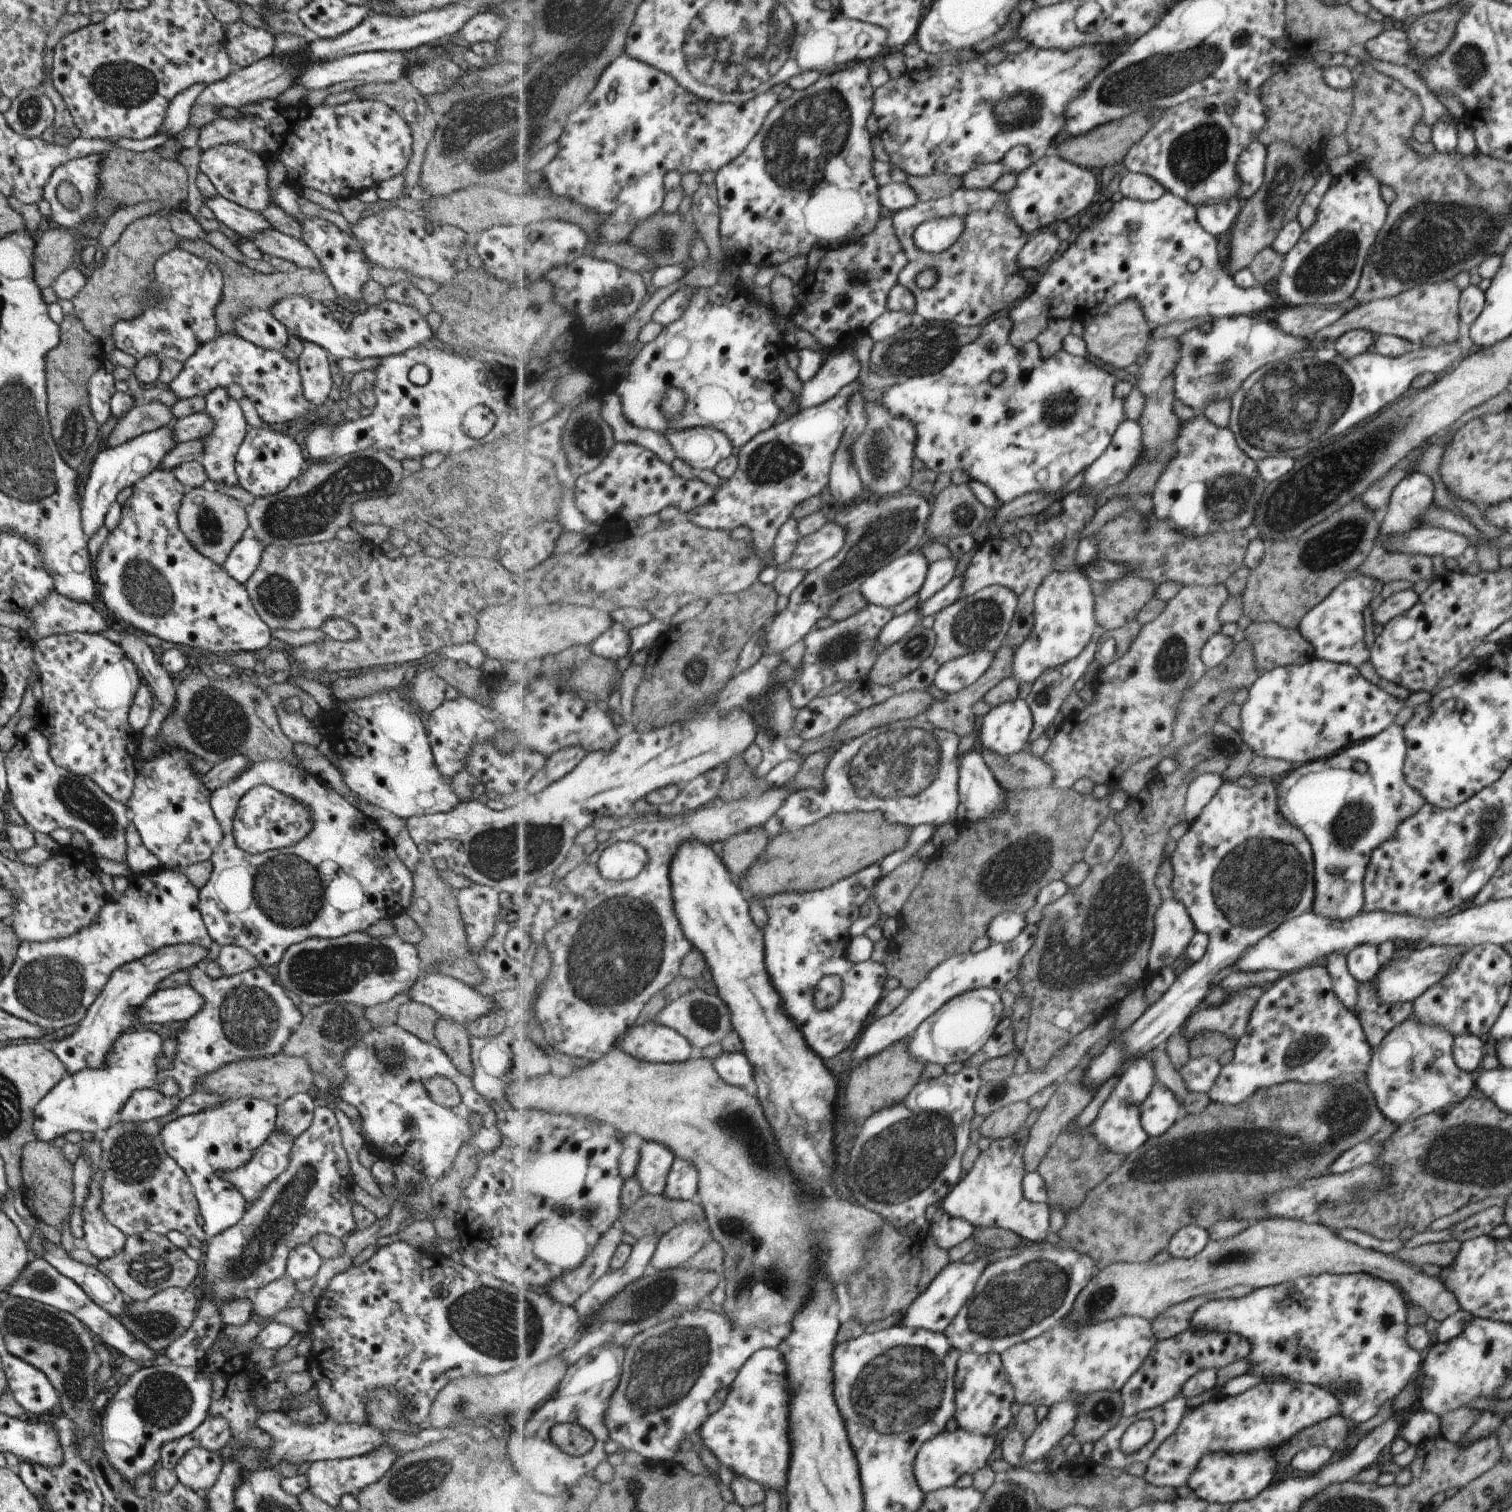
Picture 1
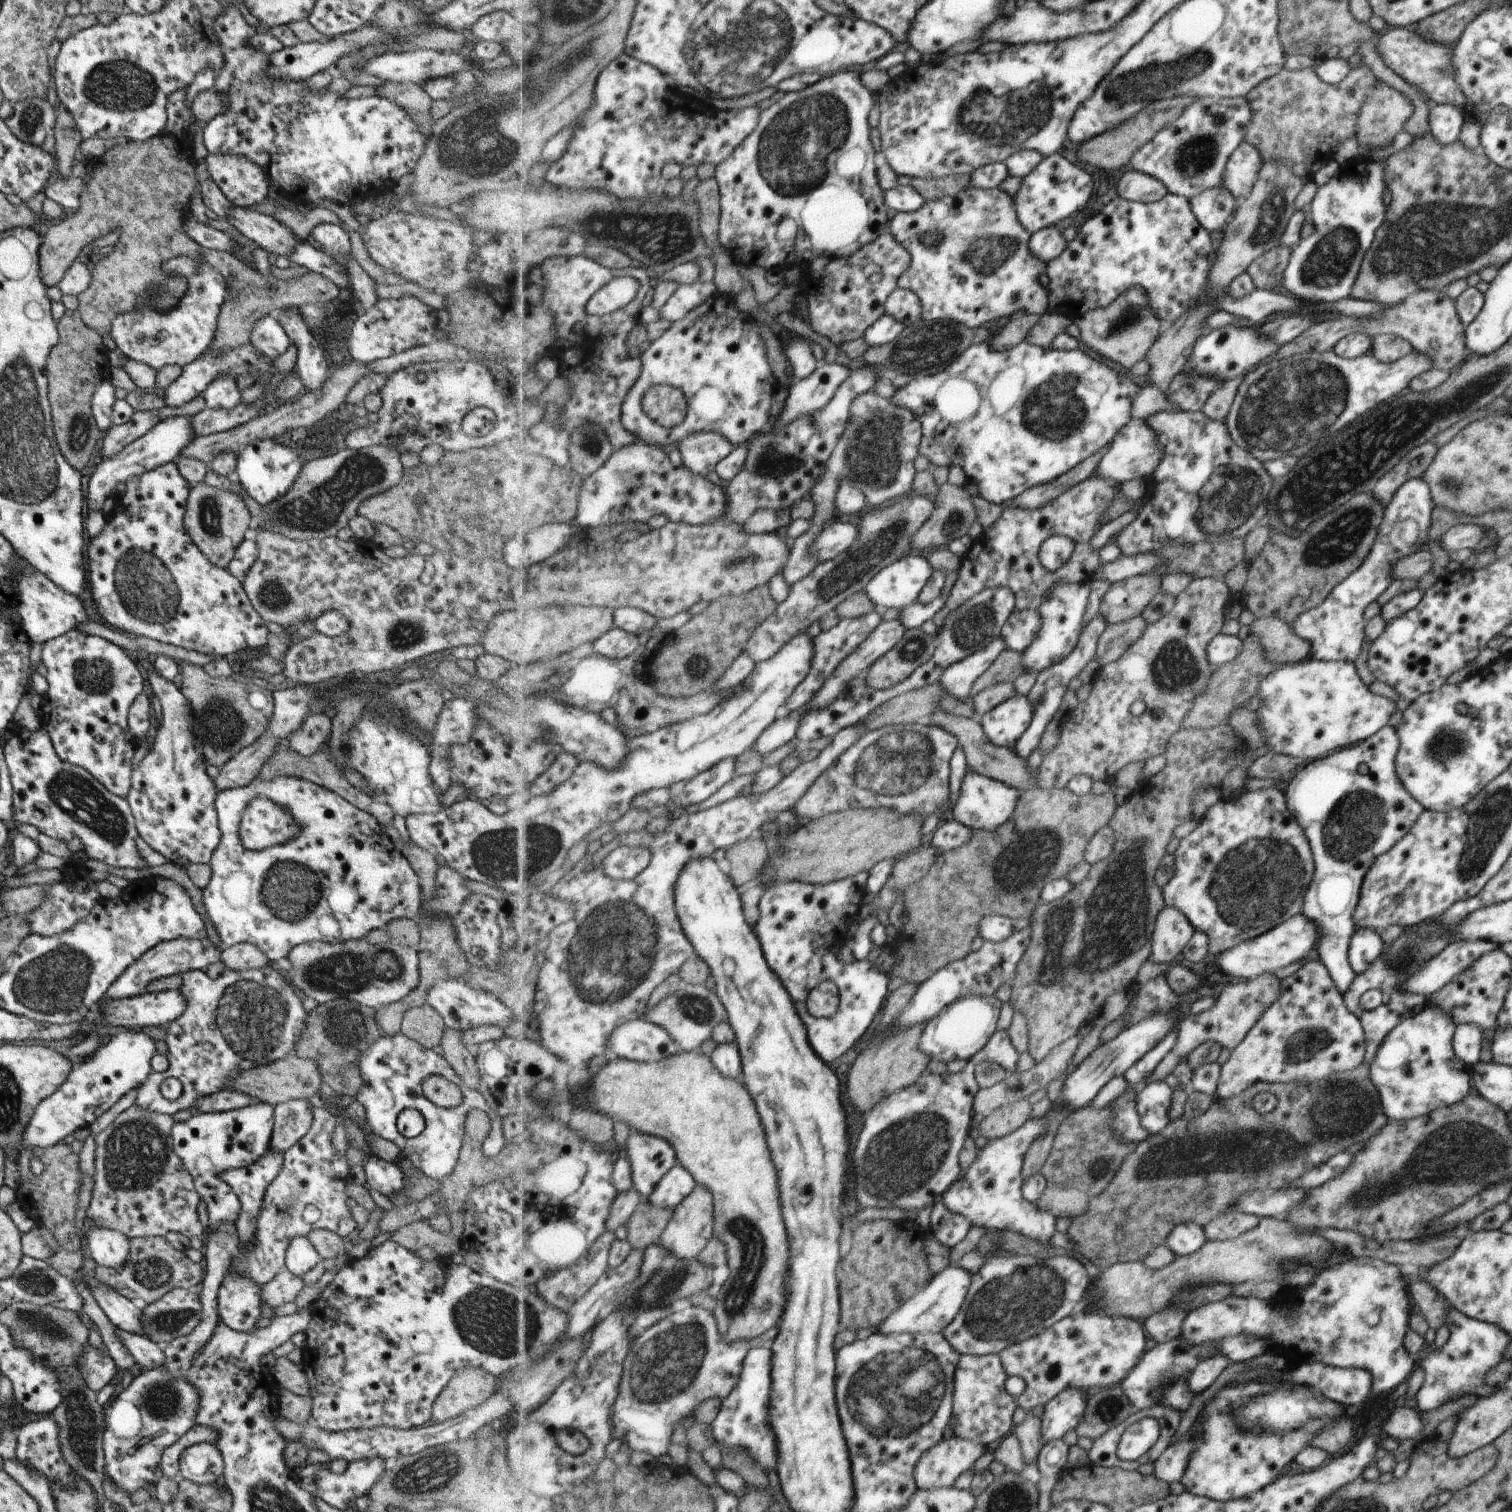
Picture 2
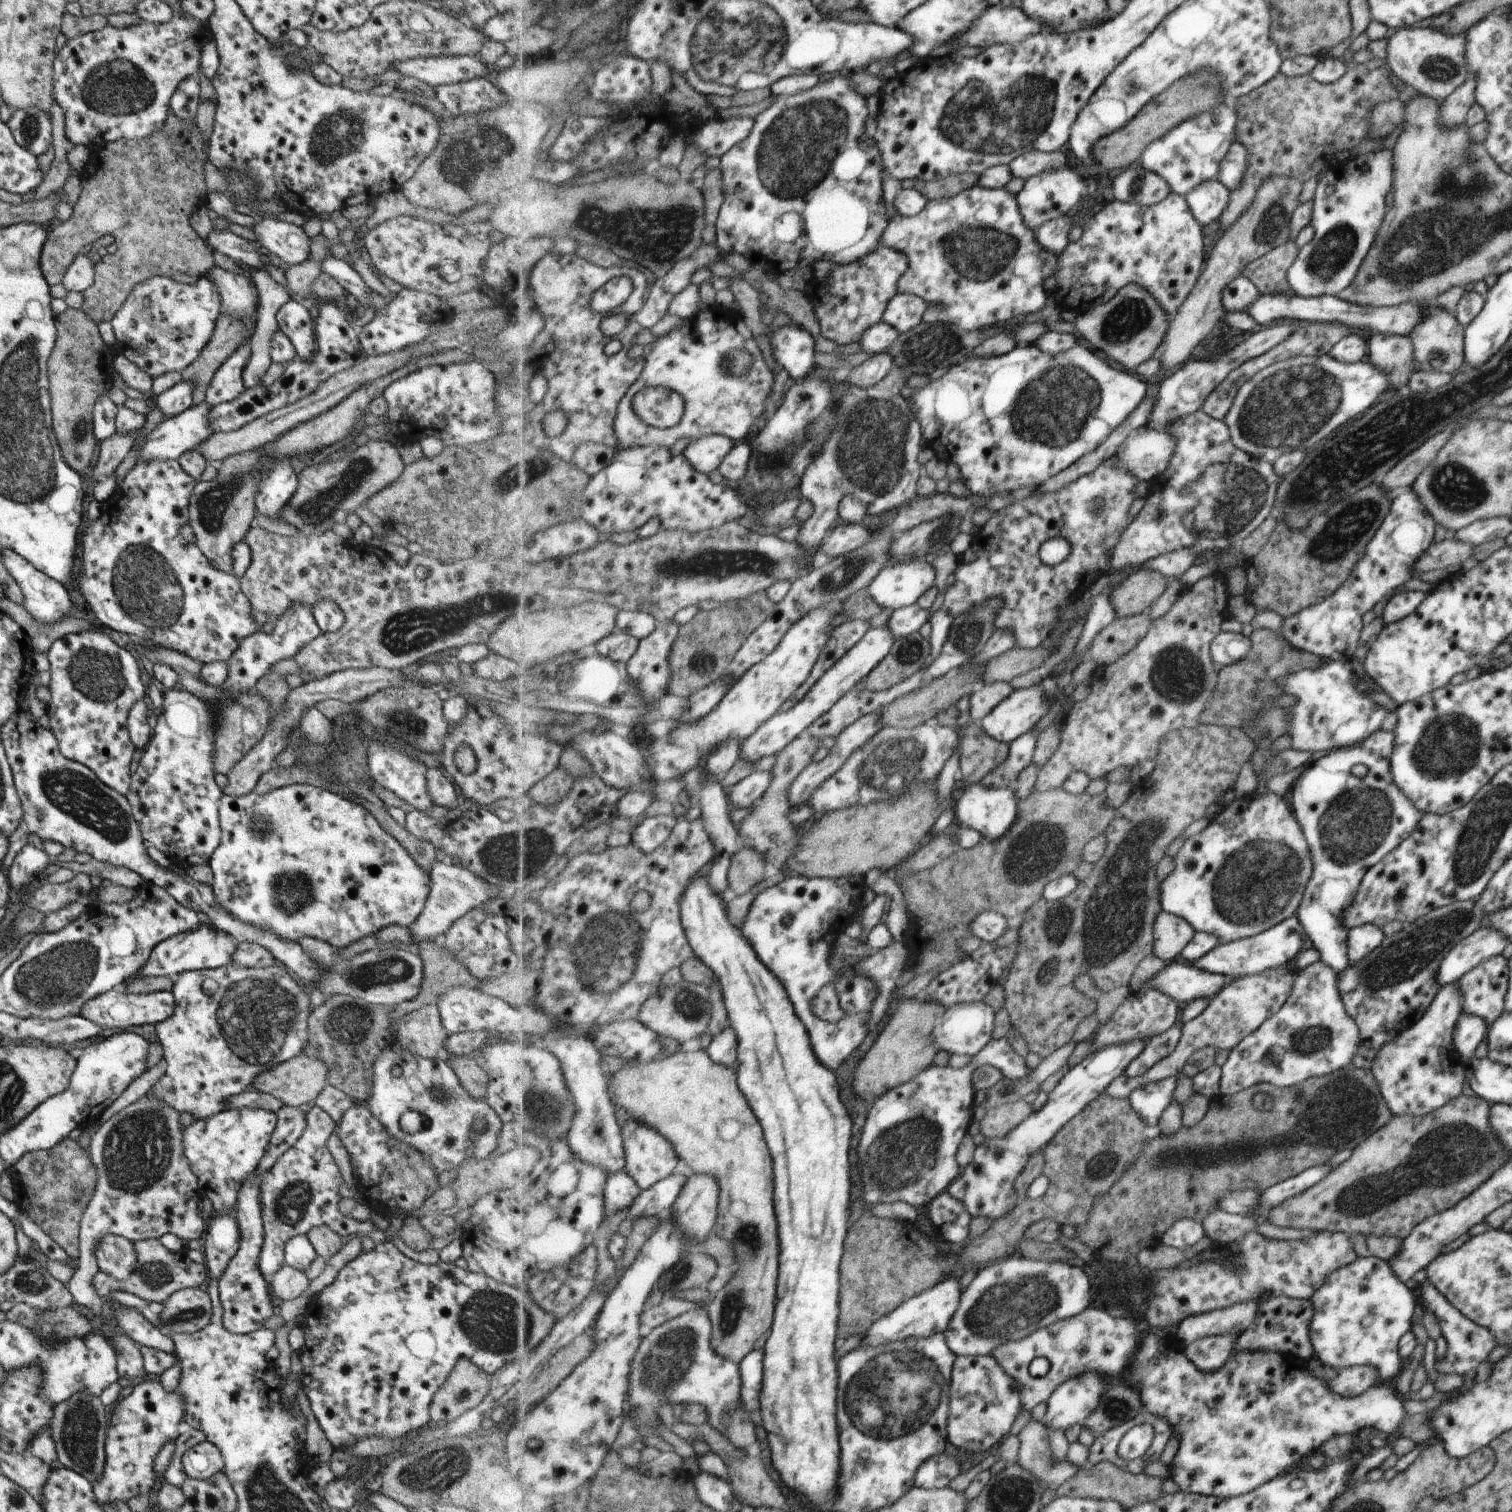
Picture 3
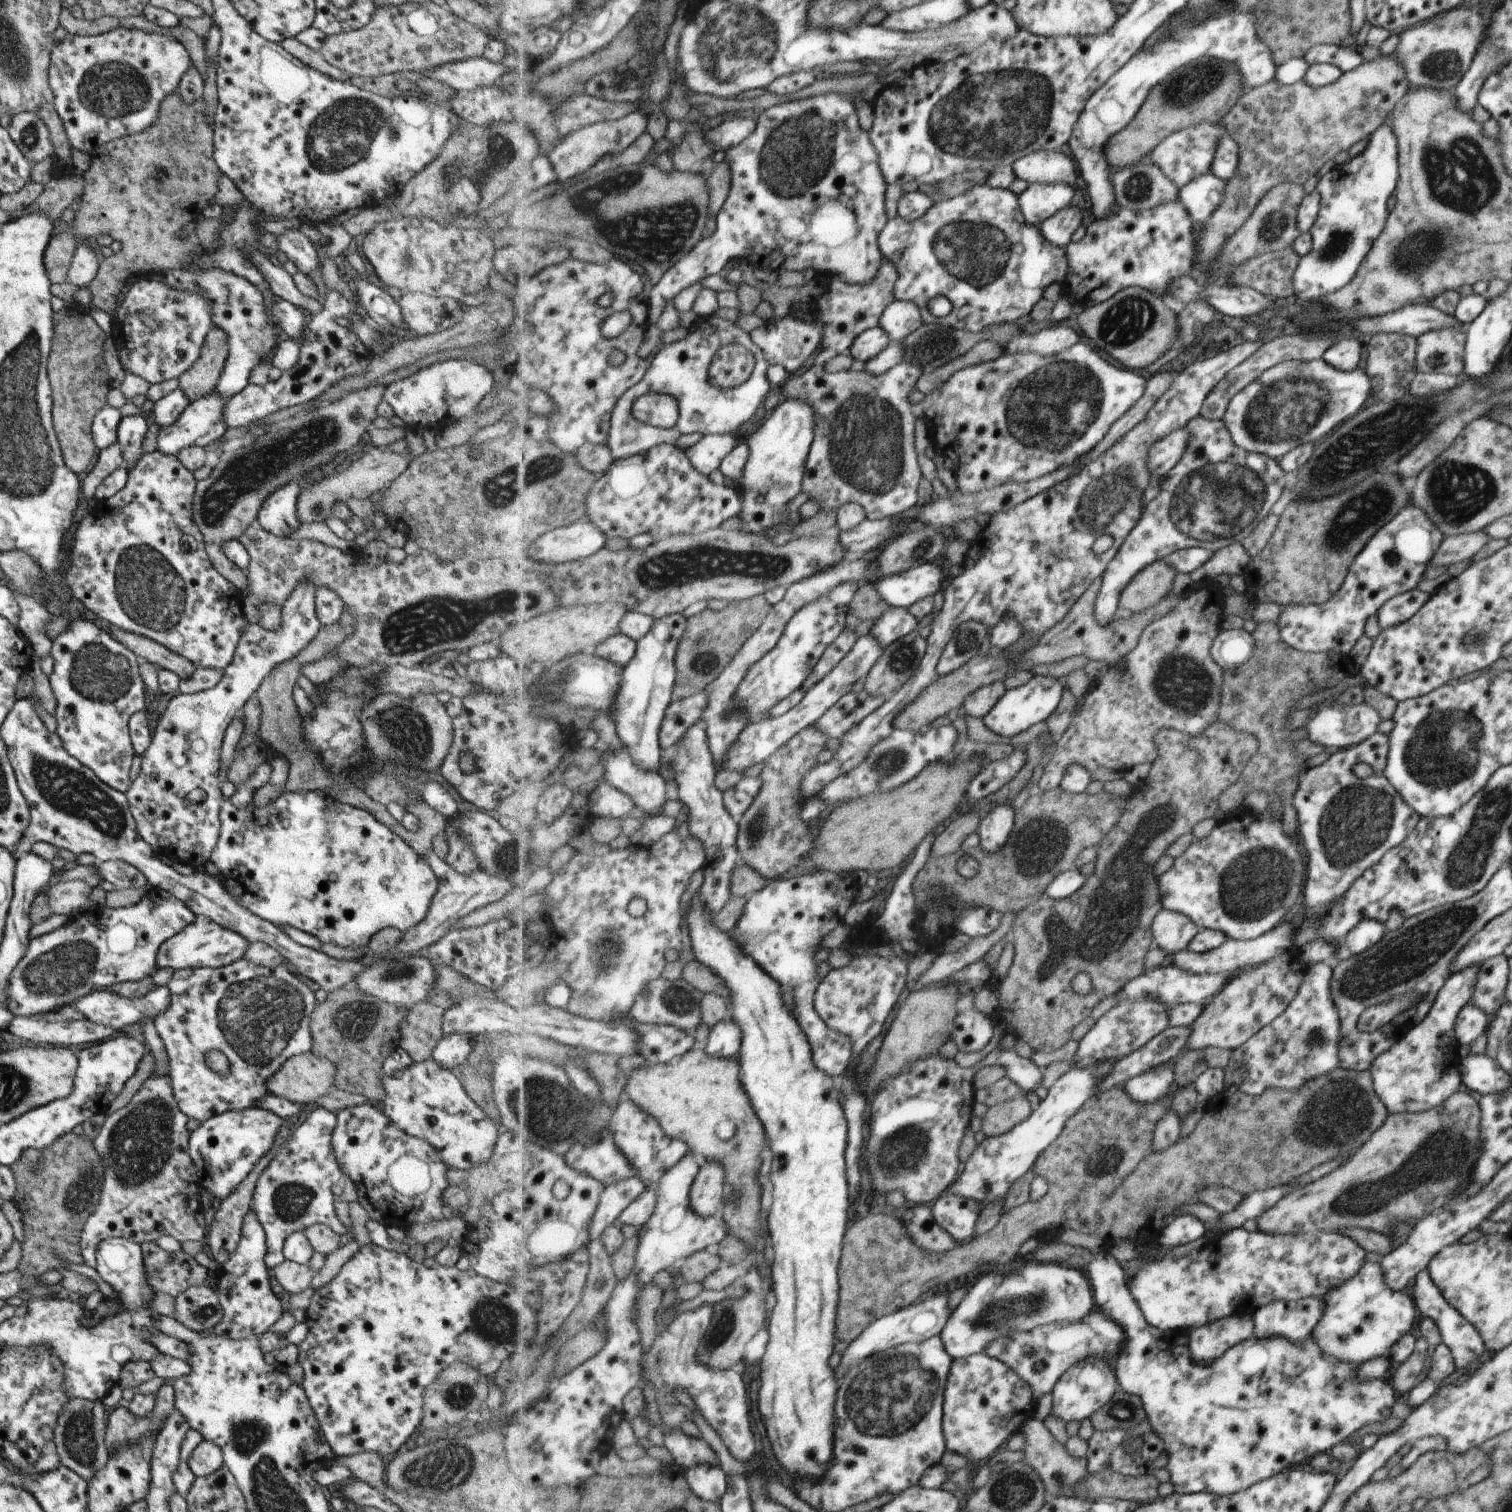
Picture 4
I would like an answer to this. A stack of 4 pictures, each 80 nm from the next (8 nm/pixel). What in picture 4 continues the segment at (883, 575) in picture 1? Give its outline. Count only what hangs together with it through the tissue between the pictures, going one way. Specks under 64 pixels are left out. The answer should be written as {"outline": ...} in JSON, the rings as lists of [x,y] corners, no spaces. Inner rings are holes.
{"outline":[[[938,562],[925,563],[917,568],[912,568],[907,572],[898,575],[887,576],[884,579],[877,578],[875,586],[878,588],[880,595],[895,609],[908,609],[921,599],[932,597],[933,594],[946,588],[949,580],[943,574],[943,568]]]}

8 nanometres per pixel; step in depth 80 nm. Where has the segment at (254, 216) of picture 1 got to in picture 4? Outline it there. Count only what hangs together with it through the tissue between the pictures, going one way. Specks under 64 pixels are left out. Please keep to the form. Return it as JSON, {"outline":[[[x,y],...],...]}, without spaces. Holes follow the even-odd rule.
{"outline":[[[294,228],[277,236],[277,246],[288,260],[296,266],[299,273],[303,273],[311,279],[317,294],[324,298],[327,290],[312,242],[301,234],[297,228]]]}

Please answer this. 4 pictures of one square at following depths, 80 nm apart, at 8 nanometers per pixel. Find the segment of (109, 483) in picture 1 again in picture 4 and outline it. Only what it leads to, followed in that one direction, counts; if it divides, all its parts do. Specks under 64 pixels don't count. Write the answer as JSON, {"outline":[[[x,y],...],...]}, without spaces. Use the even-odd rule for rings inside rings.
{"outline":[[[211,391],[195,400],[188,401],[187,406],[181,411],[181,414],[171,426],[159,428],[156,450],[163,455],[176,455],[186,446],[195,445],[205,448],[209,444],[219,440],[227,429],[223,418],[223,408],[227,401],[227,397],[216,395],[215,391]]]}

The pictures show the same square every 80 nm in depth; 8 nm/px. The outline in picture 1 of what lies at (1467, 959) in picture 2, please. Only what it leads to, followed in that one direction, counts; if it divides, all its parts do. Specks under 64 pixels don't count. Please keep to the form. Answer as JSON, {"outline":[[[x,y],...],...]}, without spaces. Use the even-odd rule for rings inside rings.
{"outline":[[[1431,946],[1416,948],[1410,955],[1403,959],[1391,960],[1381,966],[1375,976],[1377,1000],[1381,1003],[1400,1003],[1412,1001],[1425,990],[1437,984],[1448,972],[1449,969],[1457,966],[1460,956],[1469,948],[1462,946]]]}

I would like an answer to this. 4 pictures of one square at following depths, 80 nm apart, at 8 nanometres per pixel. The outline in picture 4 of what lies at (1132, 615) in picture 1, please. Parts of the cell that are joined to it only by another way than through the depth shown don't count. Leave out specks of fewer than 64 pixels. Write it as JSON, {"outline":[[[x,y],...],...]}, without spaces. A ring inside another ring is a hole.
{"outline":[[[1166,559],[1144,568],[1120,596],[1120,609],[1132,614],[1146,611],[1161,602],[1173,588],[1173,580],[1178,570]]]}

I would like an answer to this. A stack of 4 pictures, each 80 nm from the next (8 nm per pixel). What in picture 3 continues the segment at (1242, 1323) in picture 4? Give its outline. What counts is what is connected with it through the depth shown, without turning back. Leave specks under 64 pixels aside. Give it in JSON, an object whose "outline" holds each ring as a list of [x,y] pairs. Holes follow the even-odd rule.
{"outline":[[[1237,1333],[1206,1336],[1183,1346],[1183,1353],[1197,1369],[1211,1375],[1227,1362],[1238,1336]]]}

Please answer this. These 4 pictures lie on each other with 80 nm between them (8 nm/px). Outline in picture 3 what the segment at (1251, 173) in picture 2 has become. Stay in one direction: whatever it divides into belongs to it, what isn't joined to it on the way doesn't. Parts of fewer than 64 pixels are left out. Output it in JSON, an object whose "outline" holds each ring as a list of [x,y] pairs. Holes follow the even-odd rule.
{"outline":[[[1232,142],[1219,166],[1219,172],[1215,178],[1224,184],[1229,192],[1240,186],[1240,180],[1244,178],[1248,152],[1242,144]]]}

